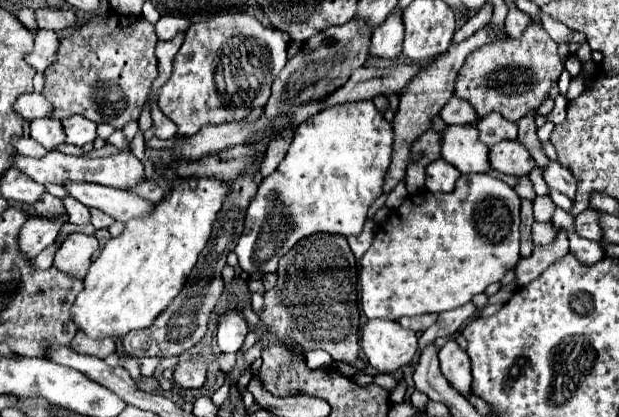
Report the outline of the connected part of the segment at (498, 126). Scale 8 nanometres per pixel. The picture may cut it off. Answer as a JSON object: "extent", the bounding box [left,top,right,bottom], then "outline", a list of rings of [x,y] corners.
{"extent":[479,113,517,147],"outline":[[[489,113],[487,117],[479,119],[479,141],[487,147],[493,147],[499,141],[505,139],[517,139],[517,125],[507,121],[501,113]]]}

